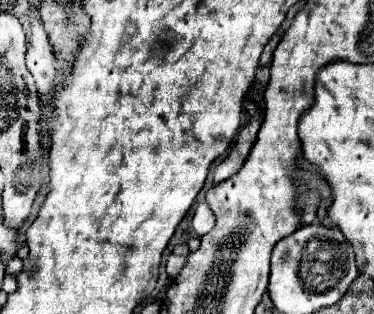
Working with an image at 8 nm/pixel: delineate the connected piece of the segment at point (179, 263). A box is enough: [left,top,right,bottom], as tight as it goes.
[167,254,185,278]

